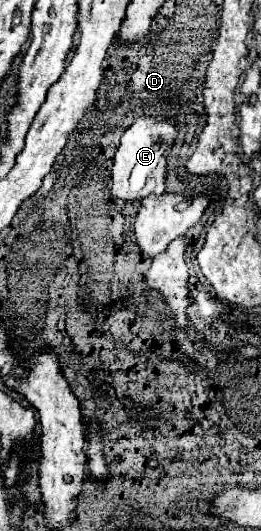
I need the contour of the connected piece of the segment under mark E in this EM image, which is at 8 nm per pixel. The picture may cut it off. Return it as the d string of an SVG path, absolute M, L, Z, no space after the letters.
M140 115L134 123L124 131L122 143L114 155L112 165L112 195L126 201L144 199L150 193L162 193L166 189L166 157L168 149L174 145L178 137L176 121L164 117L150 117Z

